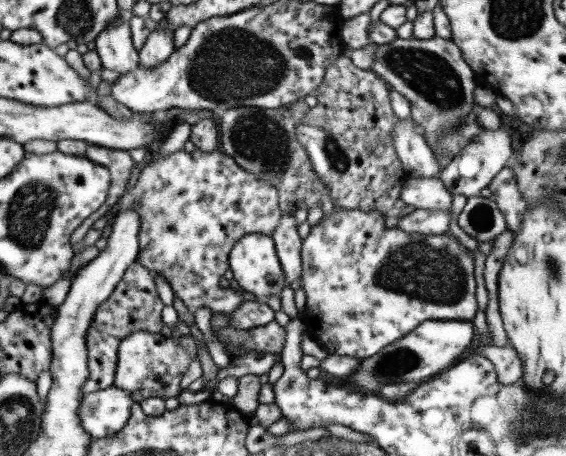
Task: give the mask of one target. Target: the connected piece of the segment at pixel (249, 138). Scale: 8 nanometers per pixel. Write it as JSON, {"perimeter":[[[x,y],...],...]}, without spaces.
{"perimeter":[[[301,99],[277,109],[235,107],[224,111],[224,114],[220,117],[221,137],[219,137],[219,141],[221,141],[221,150],[227,156],[233,158],[239,167],[250,171],[253,175],[256,175],[257,179],[267,180],[273,187],[276,187],[279,195],[278,204],[283,216],[293,216],[295,211],[299,211],[299,209],[307,209],[309,212],[312,207],[321,204],[321,197],[323,197],[323,191],[326,189],[321,178],[315,173],[305,149],[297,139],[297,126],[301,123],[309,108]]]}

